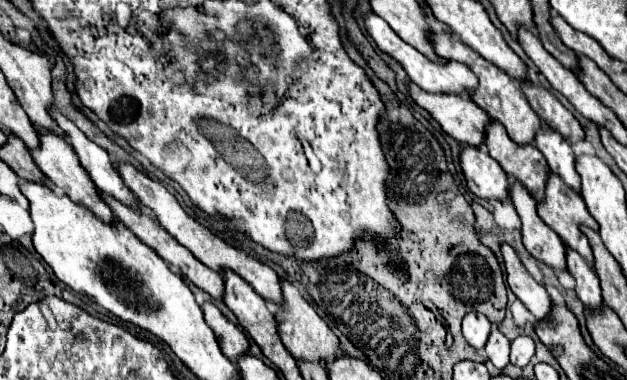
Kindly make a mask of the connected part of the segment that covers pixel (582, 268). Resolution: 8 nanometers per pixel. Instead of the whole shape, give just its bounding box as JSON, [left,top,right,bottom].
[566,248,604,310]

